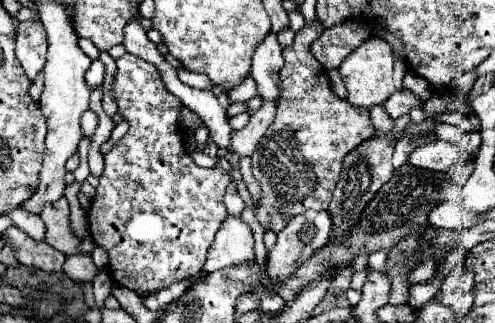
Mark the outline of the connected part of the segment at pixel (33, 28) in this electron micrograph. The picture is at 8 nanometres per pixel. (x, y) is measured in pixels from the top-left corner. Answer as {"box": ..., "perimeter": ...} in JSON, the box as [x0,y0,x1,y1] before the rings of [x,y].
{"box":[16,21,46,81],"perimeter":[[[40,21],[18,23],[16,57],[26,75],[34,81],[46,63],[46,31]]]}

